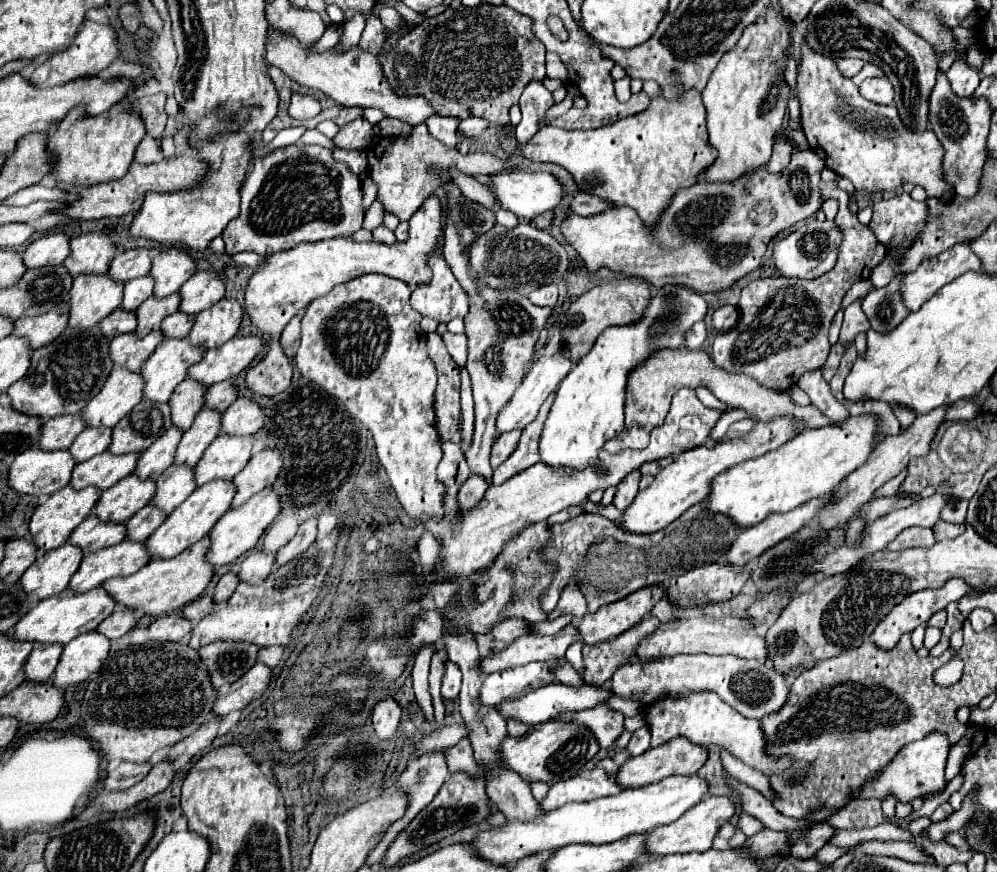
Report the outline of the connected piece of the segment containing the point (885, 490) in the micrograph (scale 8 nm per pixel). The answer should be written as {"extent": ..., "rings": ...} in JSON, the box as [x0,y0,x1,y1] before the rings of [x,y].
{"extent":[874,468,907,497],"rings":[[[906,468],[896,477],[893,479],[890,479],[888,482],[886,482],[883,486],[881,486],[874,494],[874,496],[877,497],[891,497],[897,494],[899,485],[902,483],[903,479],[905,479],[907,475]]]}

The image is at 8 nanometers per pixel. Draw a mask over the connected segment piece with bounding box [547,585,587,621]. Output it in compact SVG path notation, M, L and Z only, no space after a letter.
M569 585L565 587L565 591L561 593L561 599L557 603L557 607L547 615L547 620L552 621L561 615L573 615L575 620L580 620L587 611L587 603L585 597L581 595L577 585Z

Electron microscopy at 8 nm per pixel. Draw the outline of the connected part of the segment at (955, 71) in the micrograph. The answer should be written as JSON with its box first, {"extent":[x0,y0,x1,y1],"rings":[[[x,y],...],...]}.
{"extent":[947,51,981,97],"rings":[[[959,51],[957,55],[959,55],[957,61],[947,71],[947,79],[957,95],[969,97],[977,89],[977,83],[981,81],[981,71],[973,71],[973,67],[965,63],[965,51]]]}

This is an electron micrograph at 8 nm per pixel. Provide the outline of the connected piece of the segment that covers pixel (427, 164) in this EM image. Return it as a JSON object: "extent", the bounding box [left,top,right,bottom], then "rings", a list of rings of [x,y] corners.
{"extent":[365,125,507,221],"rings":[[[415,125],[409,137],[375,137],[373,143],[365,149],[369,161],[369,177],[377,183],[377,201],[381,201],[385,213],[393,213],[399,221],[409,221],[409,217],[417,211],[425,197],[435,193],[441,187],[441,179],[433,175],[437,167],[451,177],[451,169],[459,169],[461,173],[473,177],[477,173],[497,173],[507,161],[501,161],[489,153],[467,153],[461,155],[457,149],[445,147],[441,141],[431,137],[427,125]]]}

